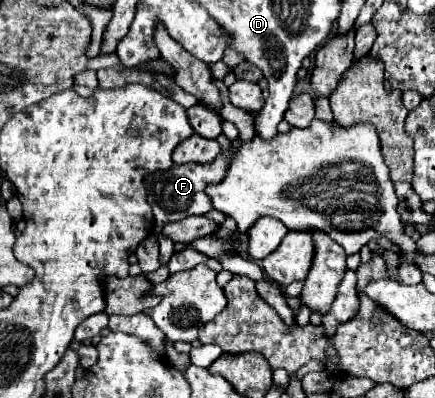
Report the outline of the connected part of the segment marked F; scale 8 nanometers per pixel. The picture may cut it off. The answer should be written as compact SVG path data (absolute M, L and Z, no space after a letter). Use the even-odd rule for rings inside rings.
M233 140L229 150L223 150L211 164L173 164L169 170L163 172L155 172L151 176L145 178L145 186L147 186L147 202L153 208L155 214L155 230L153 234L159 240L159 248L161 248L161 264L165 266L173 254L173 242L169 242L169 238L165 238L165 234L161 234L161 226L165 226L165 222L177 222L183 220L187 216L203 216L207 214L213 206L205 194L205 186L209 184L217 184L221 178L225 178L225 170L229 168L229 158L233 158L233 154L239 150L241 140Z

